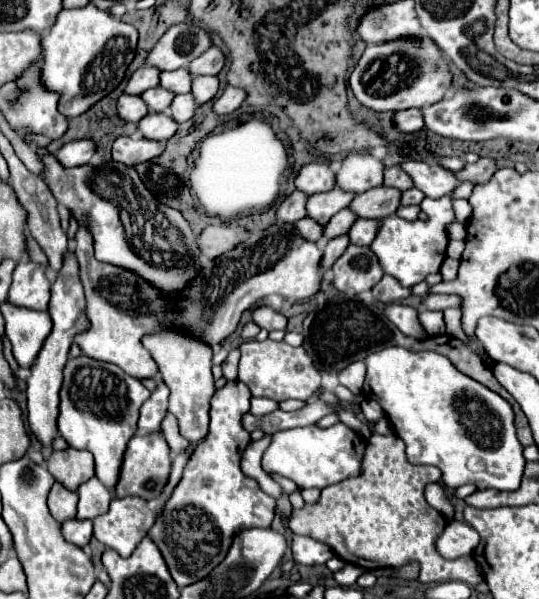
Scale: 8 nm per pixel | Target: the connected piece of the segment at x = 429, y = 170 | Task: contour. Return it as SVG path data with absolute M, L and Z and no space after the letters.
M406 161L402 169L414 179L414 185L426 193L430 199L440 199L444 195L452 195L452 191L460 185L456 175L448 169L442 169L438 163L424 161Z

